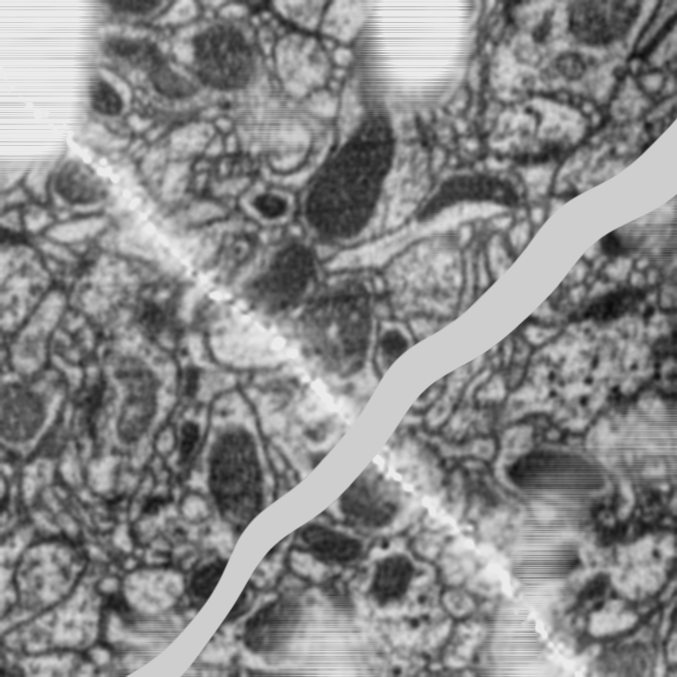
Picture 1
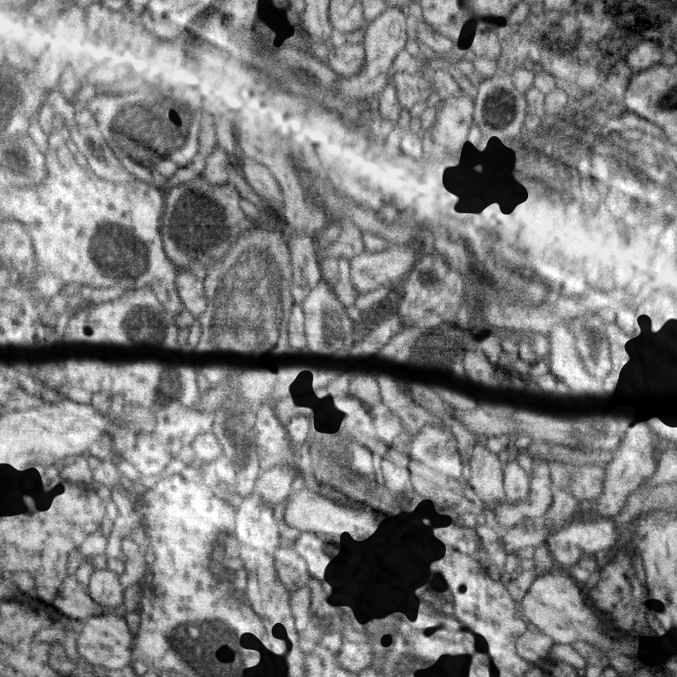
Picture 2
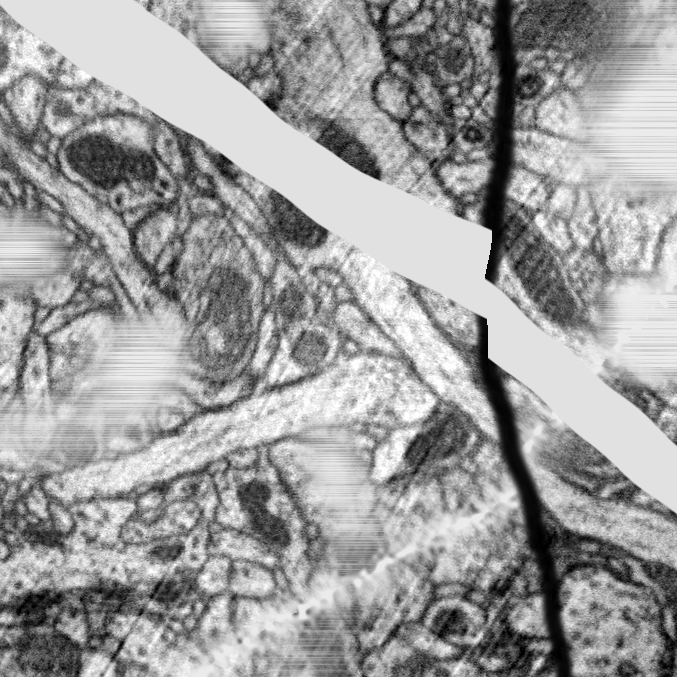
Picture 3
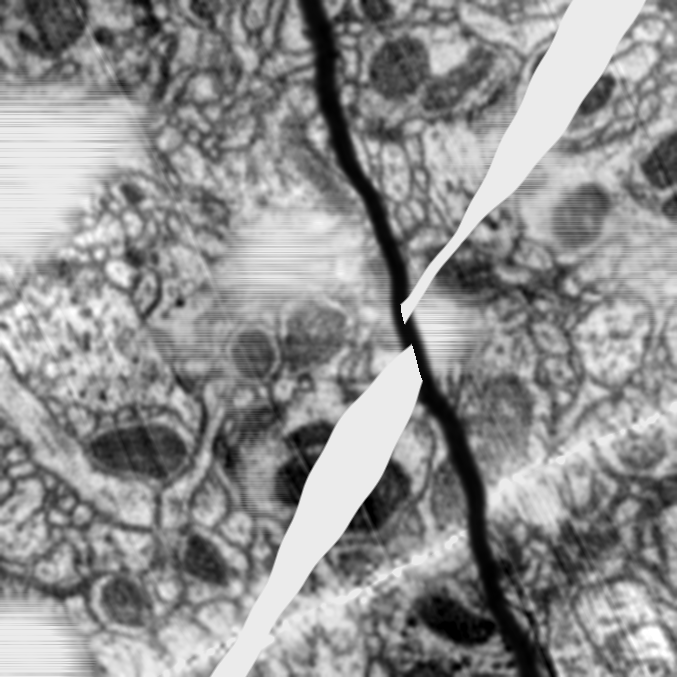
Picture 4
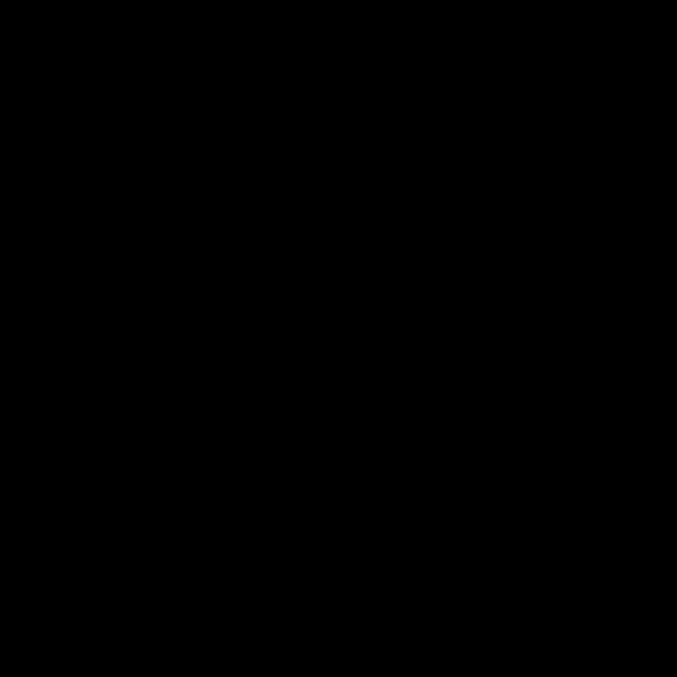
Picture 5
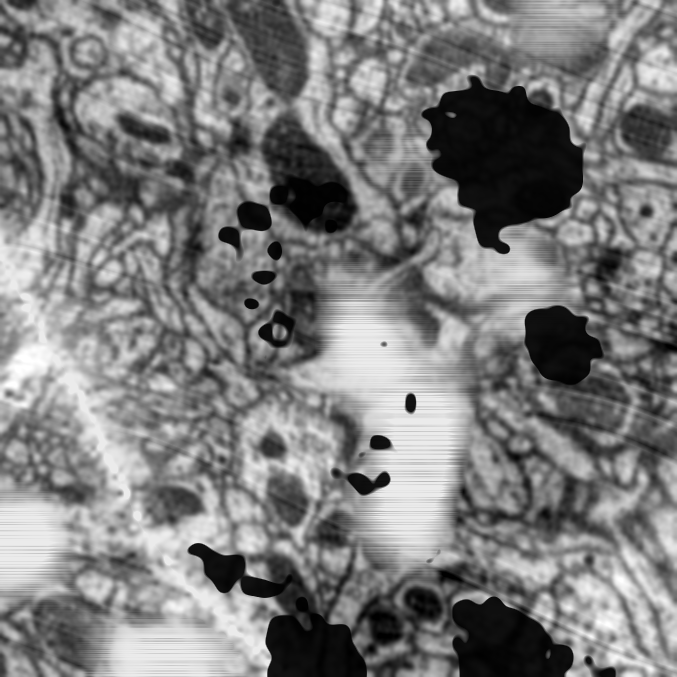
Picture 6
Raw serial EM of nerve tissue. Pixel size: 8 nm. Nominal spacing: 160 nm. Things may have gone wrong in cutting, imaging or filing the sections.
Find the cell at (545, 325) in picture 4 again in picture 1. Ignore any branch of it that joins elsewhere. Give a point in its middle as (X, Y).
(27, 353)

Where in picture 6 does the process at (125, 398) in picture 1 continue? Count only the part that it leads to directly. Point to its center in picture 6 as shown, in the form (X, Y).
(493, 483)

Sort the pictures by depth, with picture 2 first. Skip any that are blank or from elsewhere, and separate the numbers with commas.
2, 3, 6, 1, 4

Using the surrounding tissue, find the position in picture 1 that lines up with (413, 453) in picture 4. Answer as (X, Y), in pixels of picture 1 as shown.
(276, 416)

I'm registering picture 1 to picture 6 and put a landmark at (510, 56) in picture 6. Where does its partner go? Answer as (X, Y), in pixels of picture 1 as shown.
(150, 63)

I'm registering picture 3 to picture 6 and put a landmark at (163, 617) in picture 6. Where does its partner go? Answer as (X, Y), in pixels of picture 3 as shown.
(136, 642)

